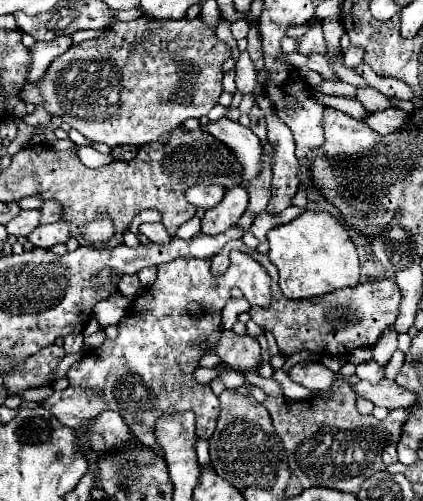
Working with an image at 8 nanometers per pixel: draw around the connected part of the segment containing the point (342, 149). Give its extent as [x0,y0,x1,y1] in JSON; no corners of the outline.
[322,108,380,158]

